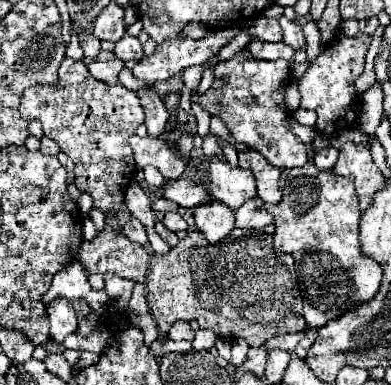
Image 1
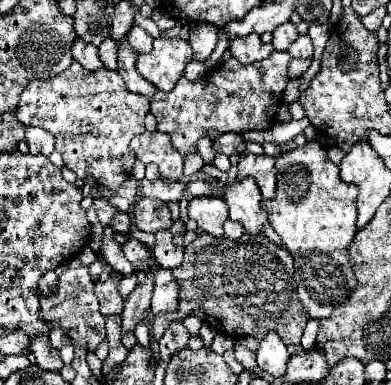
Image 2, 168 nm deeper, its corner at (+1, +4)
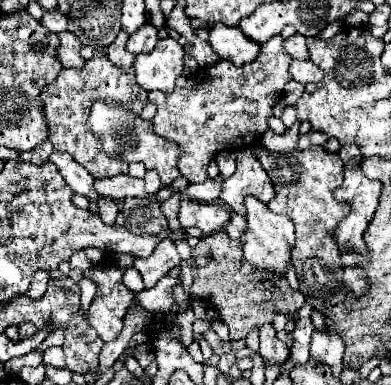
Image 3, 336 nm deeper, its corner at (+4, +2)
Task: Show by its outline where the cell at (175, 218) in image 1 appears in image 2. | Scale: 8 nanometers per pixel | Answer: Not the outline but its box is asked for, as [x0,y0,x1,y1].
[127,198,173,234]

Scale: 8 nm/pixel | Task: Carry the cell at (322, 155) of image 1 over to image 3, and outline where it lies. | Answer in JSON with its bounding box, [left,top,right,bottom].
[338,146,362,164]

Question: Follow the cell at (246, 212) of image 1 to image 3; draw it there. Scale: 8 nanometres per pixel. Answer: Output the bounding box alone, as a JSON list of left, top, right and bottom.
[226,214,246,240]

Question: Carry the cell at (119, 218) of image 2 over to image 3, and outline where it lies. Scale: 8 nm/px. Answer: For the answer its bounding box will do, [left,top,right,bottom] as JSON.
[98,200,118,226]

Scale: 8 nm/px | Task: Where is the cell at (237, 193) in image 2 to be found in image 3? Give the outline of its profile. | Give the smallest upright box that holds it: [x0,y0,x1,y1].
[242,196,294,274]

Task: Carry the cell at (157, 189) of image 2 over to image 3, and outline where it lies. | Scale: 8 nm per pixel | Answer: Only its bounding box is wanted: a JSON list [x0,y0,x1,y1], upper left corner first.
[94,174,156,202]

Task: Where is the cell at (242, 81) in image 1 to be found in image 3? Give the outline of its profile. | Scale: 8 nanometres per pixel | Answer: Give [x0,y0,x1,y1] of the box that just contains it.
[148,36,292,182]

